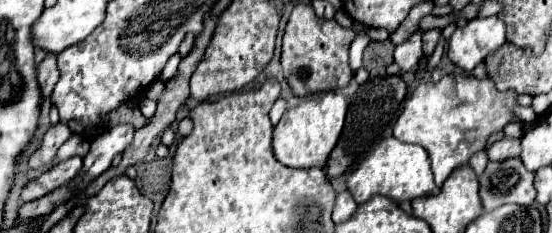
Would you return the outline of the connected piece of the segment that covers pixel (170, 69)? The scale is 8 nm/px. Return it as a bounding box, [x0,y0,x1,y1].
[159,55,181,81]

